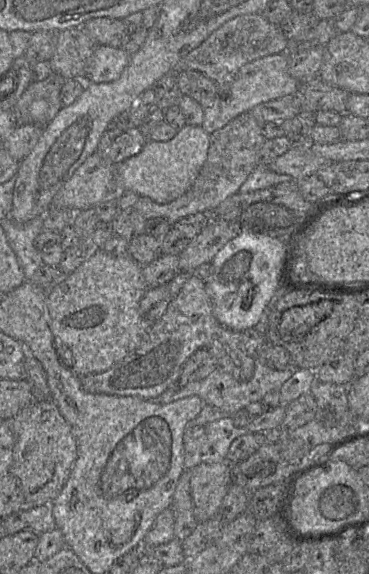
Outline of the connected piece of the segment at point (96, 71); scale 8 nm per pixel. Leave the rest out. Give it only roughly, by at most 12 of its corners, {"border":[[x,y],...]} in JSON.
{"border":[[96,45],[89,82],[112,82],[128,65],[122,47]]}

